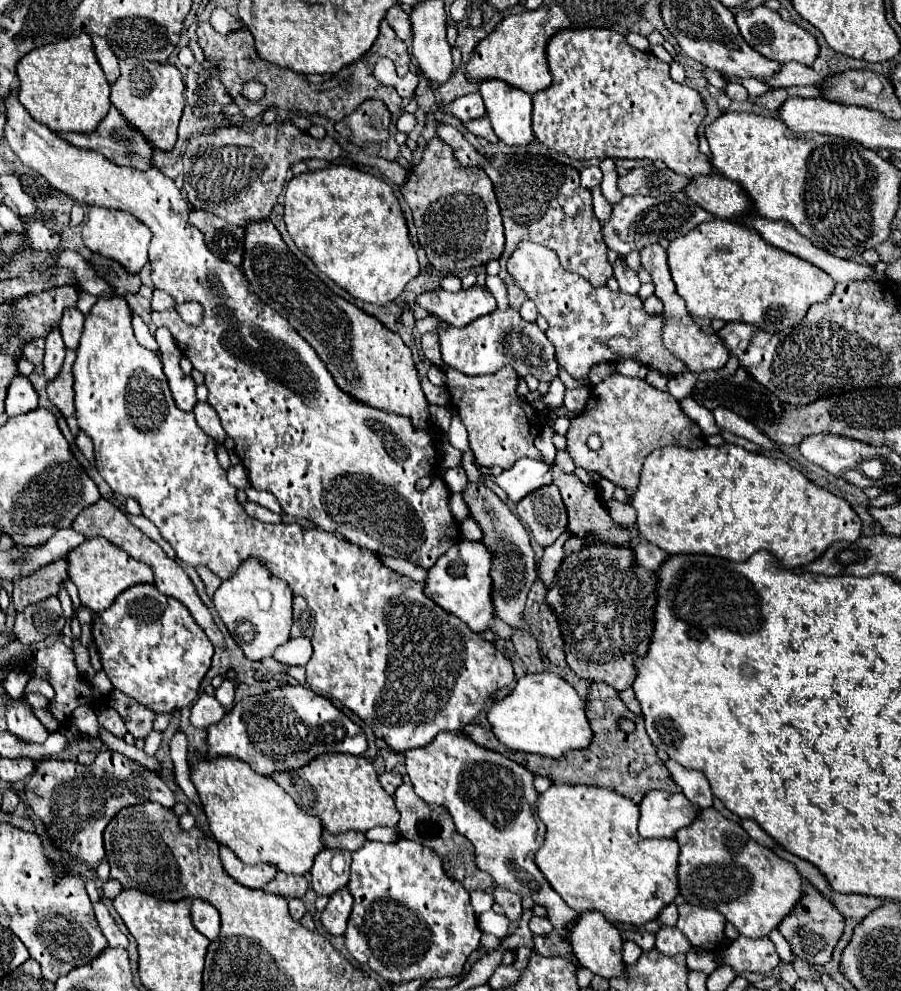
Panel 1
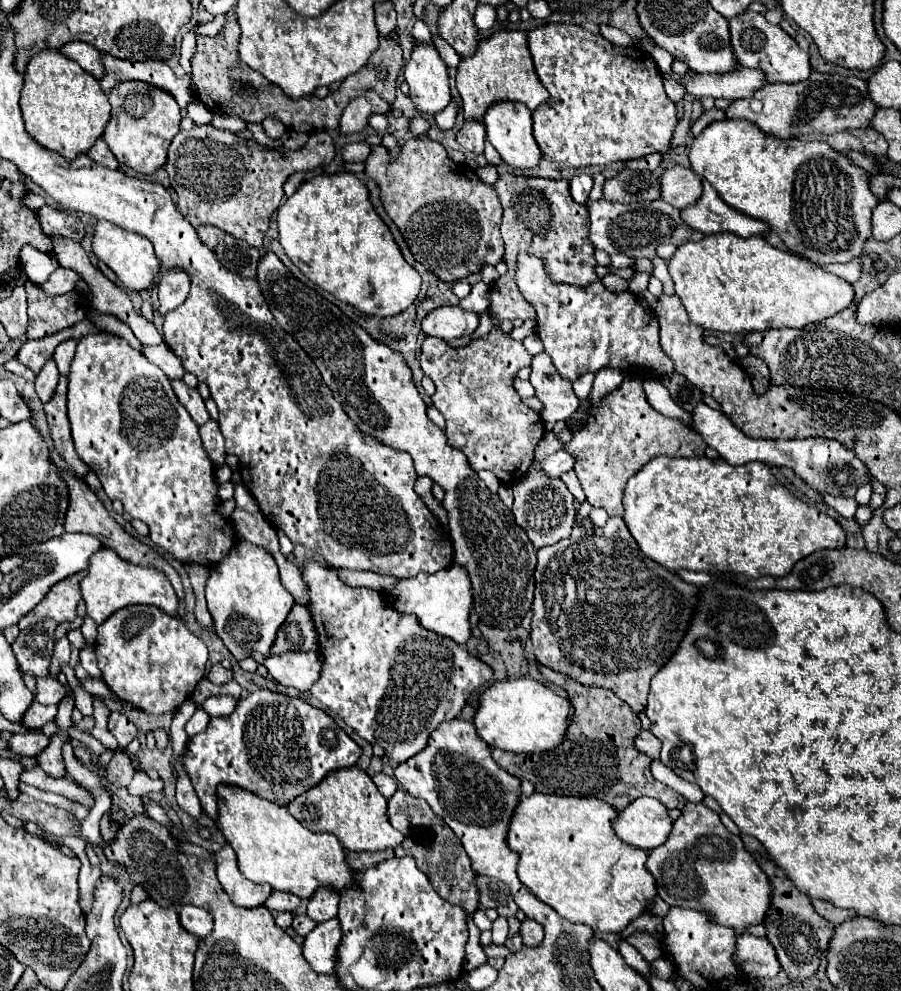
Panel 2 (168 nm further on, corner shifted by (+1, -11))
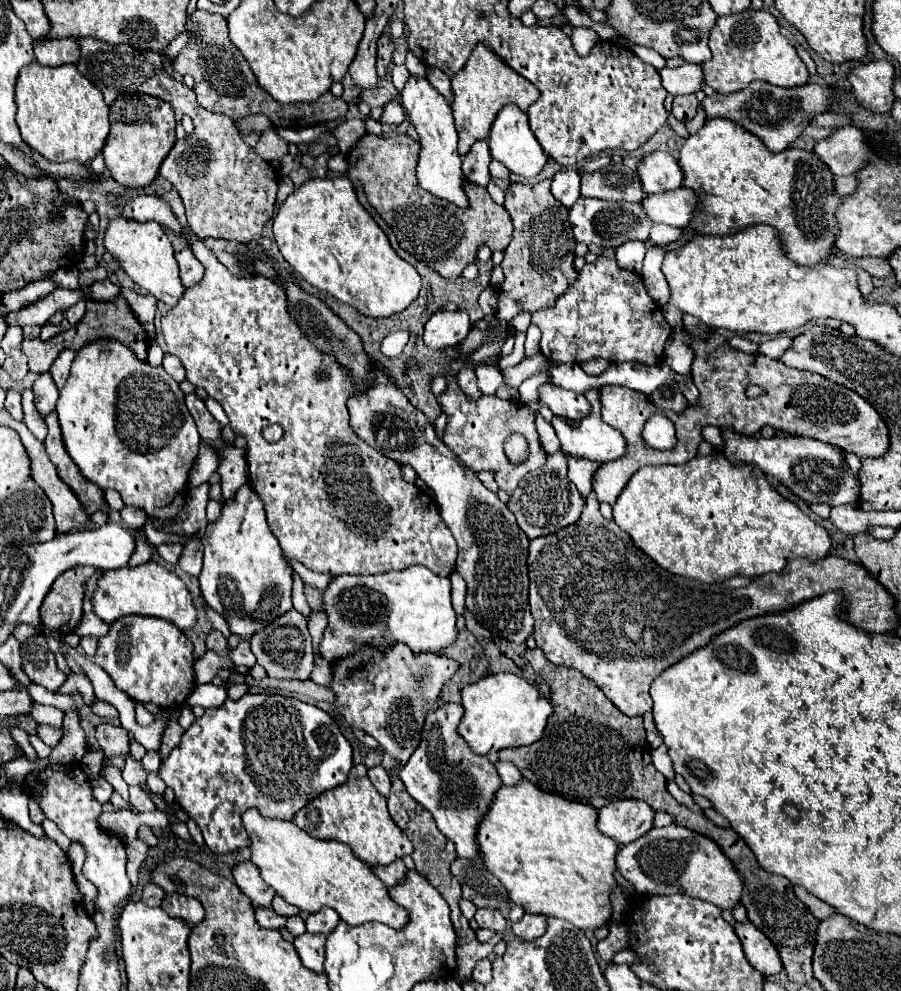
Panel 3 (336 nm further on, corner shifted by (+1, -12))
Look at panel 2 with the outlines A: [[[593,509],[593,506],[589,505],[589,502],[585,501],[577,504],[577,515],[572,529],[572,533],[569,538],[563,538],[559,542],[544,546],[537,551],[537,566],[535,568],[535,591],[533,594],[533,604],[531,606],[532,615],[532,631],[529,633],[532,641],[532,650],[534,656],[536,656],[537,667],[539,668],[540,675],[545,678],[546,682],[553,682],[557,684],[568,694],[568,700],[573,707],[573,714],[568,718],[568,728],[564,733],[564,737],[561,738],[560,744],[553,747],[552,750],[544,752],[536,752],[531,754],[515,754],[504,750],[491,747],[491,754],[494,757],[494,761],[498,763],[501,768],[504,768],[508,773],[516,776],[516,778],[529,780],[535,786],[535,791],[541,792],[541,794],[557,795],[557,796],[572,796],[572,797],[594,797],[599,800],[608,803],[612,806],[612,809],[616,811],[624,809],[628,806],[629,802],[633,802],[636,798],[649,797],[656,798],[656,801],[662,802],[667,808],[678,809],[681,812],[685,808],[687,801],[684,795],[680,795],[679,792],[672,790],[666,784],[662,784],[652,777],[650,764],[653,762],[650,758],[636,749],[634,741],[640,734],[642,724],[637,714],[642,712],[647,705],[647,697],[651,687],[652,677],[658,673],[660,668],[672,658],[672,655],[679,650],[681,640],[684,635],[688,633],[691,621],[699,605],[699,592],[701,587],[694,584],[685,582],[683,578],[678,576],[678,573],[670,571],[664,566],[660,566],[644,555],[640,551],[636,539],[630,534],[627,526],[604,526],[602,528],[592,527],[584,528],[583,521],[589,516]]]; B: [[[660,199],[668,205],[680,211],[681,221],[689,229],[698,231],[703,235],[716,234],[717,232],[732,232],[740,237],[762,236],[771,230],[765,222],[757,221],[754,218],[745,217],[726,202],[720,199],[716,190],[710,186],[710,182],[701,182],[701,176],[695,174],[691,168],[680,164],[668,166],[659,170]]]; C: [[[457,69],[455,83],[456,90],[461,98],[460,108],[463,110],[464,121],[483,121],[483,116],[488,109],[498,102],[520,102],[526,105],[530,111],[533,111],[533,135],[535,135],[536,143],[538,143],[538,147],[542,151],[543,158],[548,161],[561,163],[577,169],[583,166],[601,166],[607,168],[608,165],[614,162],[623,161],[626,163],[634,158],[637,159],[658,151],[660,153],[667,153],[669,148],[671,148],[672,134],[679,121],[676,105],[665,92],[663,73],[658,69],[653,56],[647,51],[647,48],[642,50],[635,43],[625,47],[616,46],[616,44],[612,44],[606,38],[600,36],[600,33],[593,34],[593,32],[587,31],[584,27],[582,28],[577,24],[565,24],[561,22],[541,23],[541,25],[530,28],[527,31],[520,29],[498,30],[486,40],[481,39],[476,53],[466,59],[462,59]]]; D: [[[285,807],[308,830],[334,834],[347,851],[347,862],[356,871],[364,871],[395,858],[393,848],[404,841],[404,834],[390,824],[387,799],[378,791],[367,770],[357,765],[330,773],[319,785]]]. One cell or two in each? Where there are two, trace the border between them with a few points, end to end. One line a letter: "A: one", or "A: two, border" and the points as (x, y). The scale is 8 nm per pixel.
A: two, border (537, 663), (540, 662), (555, 671), (575, 678), (582, 684), (610, 689), (636, 714)
B: two, border (701, 182), (700, 194), (692, 203), (685, 205), (679, 210)
C: two, border (526, 31), (527, 50), (533, 70), (549, 94), (549, 98), (533, 111)
D: two, border (392, 849), (369, 850), (347, 851)

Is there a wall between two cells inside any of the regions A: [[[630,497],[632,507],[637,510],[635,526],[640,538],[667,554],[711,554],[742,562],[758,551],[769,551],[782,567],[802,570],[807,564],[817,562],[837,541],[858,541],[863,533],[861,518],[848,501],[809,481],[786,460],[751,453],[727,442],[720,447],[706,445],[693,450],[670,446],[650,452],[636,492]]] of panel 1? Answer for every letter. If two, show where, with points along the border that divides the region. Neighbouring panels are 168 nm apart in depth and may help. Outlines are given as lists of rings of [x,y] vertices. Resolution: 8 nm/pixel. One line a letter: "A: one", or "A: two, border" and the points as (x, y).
A: one

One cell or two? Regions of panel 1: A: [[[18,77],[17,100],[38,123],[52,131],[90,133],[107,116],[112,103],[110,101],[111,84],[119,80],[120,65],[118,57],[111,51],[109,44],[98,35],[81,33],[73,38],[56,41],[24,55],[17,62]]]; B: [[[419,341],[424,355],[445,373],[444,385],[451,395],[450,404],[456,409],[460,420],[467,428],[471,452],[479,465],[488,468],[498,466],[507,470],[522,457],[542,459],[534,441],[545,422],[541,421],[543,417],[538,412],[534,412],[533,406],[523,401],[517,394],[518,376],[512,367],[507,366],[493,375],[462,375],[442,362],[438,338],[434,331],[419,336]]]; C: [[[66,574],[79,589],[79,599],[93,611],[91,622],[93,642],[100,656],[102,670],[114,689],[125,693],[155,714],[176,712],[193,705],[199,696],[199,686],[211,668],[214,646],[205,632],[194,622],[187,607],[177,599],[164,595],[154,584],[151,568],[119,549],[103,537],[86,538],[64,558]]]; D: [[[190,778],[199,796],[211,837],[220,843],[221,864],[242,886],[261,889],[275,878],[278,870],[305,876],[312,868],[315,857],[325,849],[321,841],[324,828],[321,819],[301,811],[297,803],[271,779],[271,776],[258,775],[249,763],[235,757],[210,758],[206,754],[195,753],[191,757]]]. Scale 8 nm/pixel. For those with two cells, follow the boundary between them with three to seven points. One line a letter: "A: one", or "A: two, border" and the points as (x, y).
A: two, border (91, 36), (97, 62), (110, 84)
B: one
C: two, border (153, 583), (143, 582), (131, 585), (123, 590), (106, 609), (93, 613)
D: two, border (220, 845), (226, 845), (245, 863), (270, 862), (278, 869)

